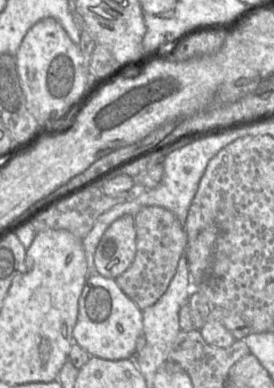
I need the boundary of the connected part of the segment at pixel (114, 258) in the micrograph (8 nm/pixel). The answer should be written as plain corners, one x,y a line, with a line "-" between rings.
124,215
103,234
94,255
96,272
116,279
132,264
136,255
135,217

